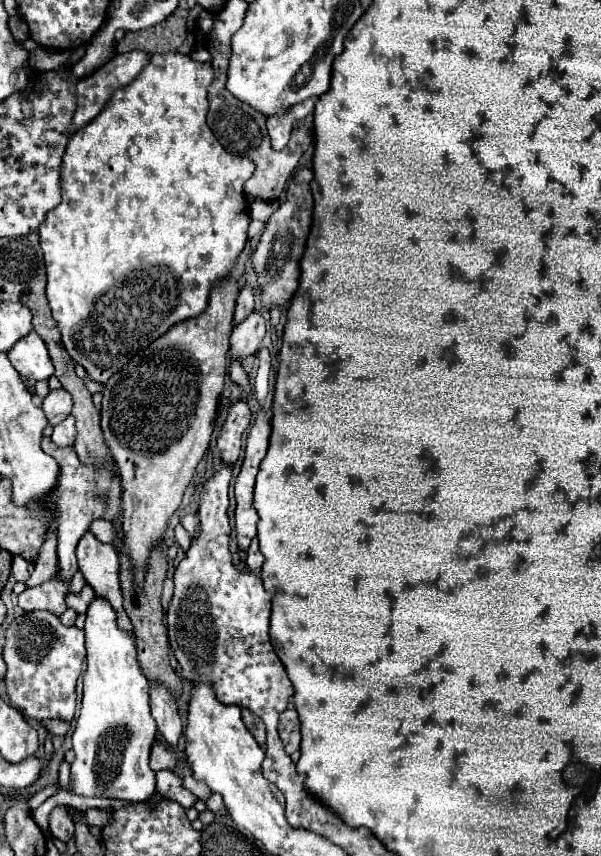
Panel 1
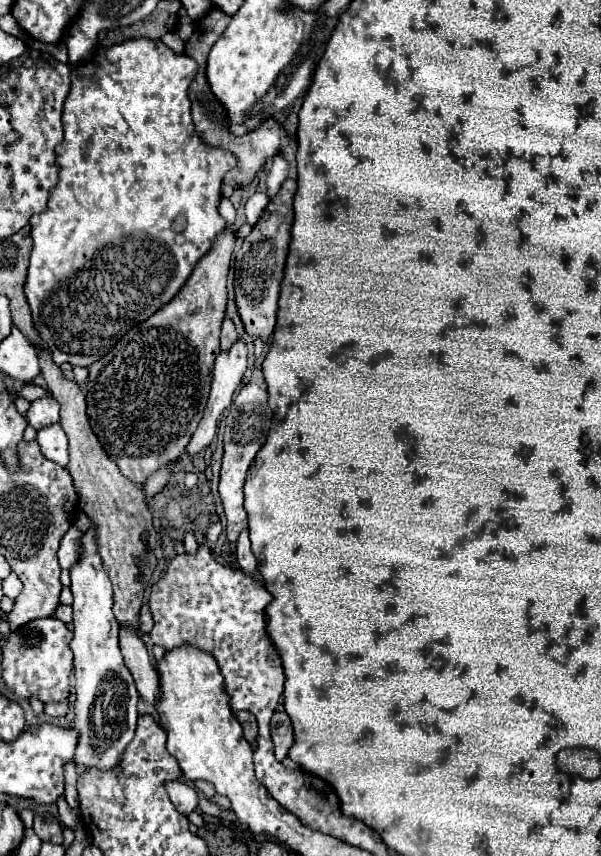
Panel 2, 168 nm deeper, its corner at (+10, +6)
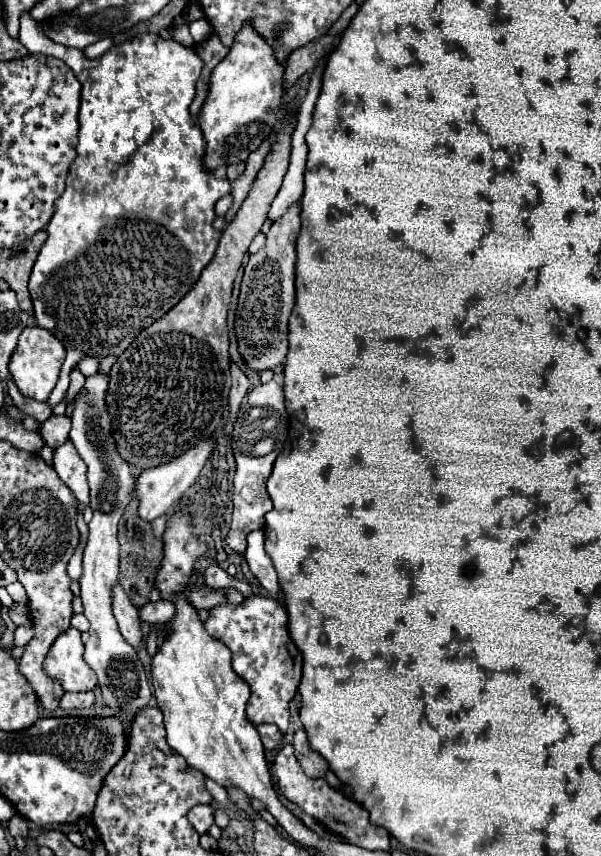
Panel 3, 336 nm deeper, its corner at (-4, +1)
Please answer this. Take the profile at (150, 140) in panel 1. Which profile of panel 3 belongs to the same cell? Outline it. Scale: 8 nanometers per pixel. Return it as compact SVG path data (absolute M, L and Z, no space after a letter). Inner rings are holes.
M21 15L21 31L19 31L19 41L29 53L41 53L41 55L53 55L57 59L63 59L69 69L75 73L77 81L81 83L81 107L79 107L79 145L77 145L77 157L69 167L67 175L67 189L65 193L55 201L55 213L47 225L47 241L41 247L37 261L33 265L31 277L29 277L29 293L33 301L33 317L35 323L47 331L51 331L67 349L67 359L63 363L61 375L69 379L71 369L77 365L79 359L93 355L93 357L107 357L107 355L121 355L133 339L153 325L163 313L167 313L175 303L181 301L183 295L189 293L189 289L195 285L199 279L203 267L213 259L213 253L219 243L219 231L213 229L213 219L215 219L215 201L227 193L229 181L227 179L217 179L215 175L203 171L203 153L205 153L205 139L201 135L199 125L191 119L189 105L195 97L195 81L199 79L199 73L203 69L203 61L199 61L199 55L175 39L163 39L155 33L143 33L137 35L121 45L113 45L107 53L103 53L97 59L87 59L83 51L79 49L67 49L63 45L55 45L53 41L47 41L43 27L29 15Z

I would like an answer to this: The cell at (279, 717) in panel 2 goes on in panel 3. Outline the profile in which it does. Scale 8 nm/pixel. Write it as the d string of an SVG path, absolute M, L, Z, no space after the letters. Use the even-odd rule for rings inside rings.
M299 729L295 733L295 741L293 741L293 747L295 747L295 755L301 763L301 769L307 777L313 777L313 779L319 779L319 777L325 777L325 773L329 771L329 765L327 761L315 753L311 747L309 747L309 741L307 741L307 735L303 729Z

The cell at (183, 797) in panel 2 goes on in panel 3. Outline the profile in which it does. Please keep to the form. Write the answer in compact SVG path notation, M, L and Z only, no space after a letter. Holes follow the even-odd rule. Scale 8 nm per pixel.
M197 805L197 807L191 809L191 813L189 813L189 821L191 821L191 825L197 829L199 835L207 833L209 827L213 825L213 807L211 807L211 805Z

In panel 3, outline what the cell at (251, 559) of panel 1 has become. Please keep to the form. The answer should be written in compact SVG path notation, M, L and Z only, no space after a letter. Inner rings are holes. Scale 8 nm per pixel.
M257 529L257 531L249 533L245 557L247 557L247 563L251 567L251 573L269 591L269 595L277 595L279 593L277 573L273 569L273 563L271 563L269 555L265 553L265 531L263 529Z

